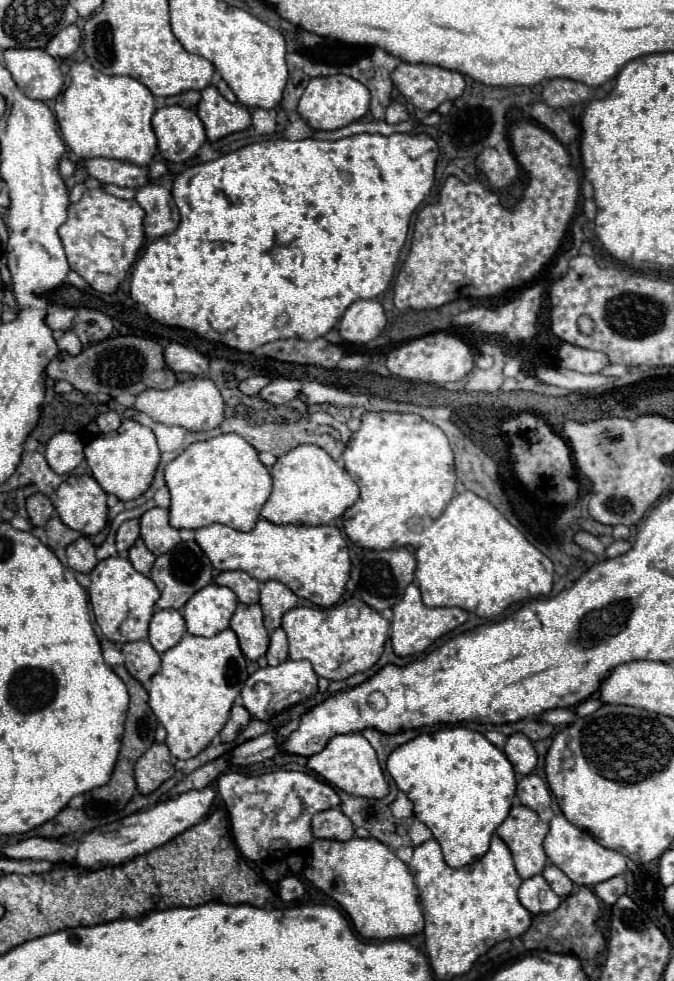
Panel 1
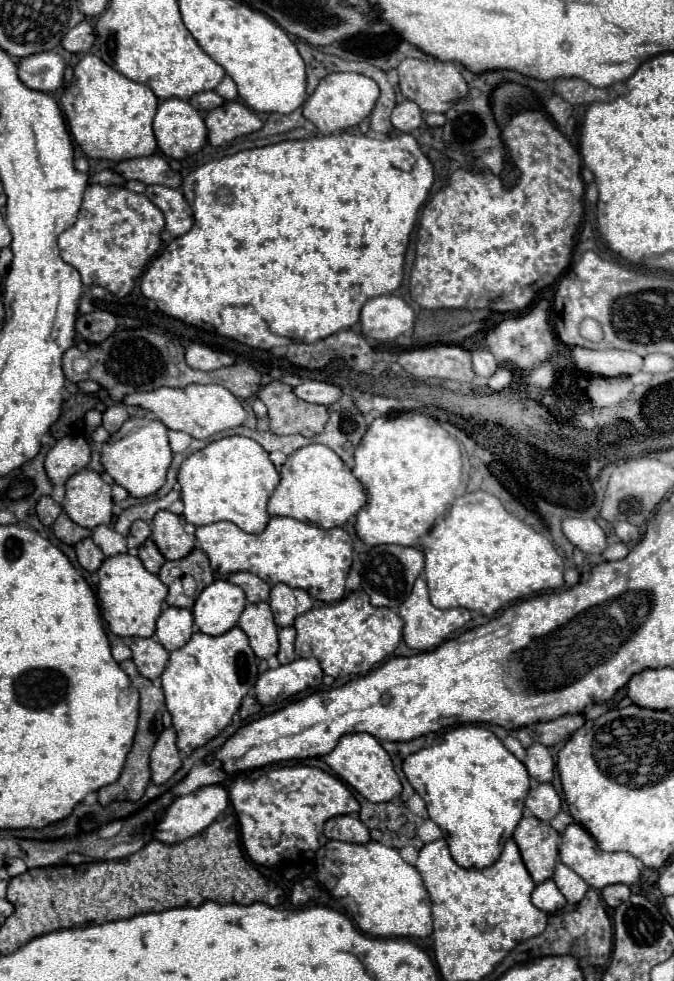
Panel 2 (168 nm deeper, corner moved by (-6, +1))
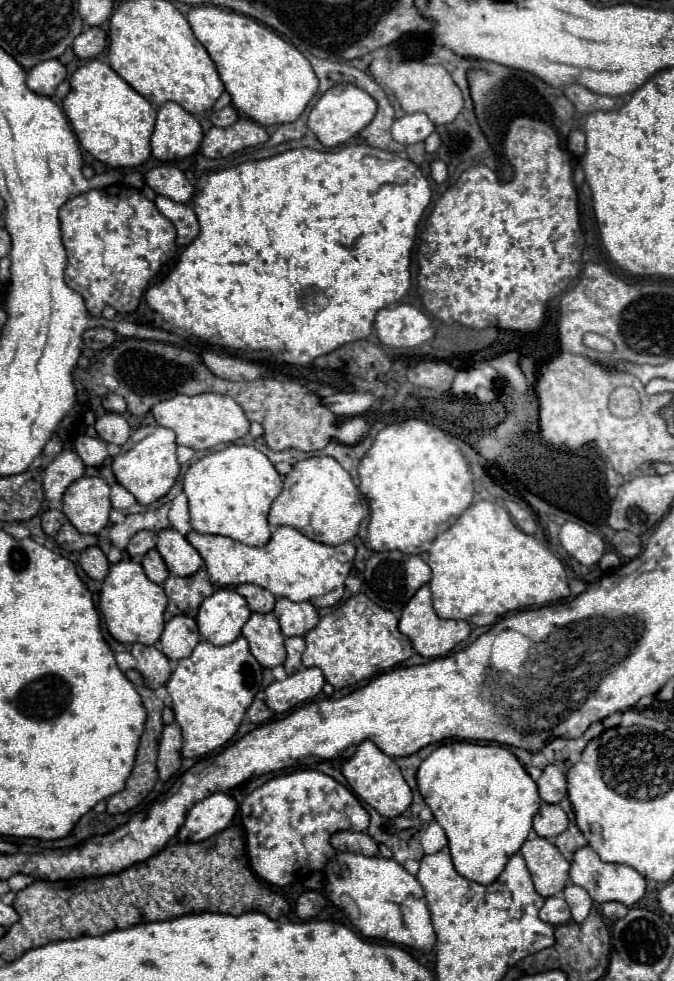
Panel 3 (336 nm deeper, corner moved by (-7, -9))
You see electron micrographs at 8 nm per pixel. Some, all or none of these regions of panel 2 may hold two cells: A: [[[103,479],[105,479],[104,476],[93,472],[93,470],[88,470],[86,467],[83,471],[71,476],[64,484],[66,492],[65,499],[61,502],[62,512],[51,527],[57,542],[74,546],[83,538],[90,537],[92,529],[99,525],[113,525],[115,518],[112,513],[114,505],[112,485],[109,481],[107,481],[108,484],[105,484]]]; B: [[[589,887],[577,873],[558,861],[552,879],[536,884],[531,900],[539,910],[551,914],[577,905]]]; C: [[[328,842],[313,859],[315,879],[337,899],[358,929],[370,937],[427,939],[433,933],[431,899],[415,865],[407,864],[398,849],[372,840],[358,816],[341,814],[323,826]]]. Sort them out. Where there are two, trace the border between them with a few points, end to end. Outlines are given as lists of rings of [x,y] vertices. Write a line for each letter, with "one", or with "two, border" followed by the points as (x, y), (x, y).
A: two, border (62, 511), (77, 524), (91, 529)
B: two, border (552, 878), (552, 881), (566, 899), (568, 905)
C: two, border (328, 840), (339, 839), (356, 843), (364, 843), (371, 840)

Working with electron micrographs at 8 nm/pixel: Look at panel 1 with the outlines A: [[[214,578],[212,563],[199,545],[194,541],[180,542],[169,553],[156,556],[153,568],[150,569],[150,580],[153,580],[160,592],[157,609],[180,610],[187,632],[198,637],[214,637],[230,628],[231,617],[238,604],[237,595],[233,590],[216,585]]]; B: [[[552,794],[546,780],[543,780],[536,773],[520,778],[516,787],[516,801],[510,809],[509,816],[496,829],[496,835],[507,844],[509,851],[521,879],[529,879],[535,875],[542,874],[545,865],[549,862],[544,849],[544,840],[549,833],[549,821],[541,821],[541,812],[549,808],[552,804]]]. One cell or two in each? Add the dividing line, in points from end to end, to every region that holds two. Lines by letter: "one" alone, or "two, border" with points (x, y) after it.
A: two, border (213, 582), (211, 581), (200, 588), (179, 609)
B: two, border (517, 803), (528, 806), (540, 815)

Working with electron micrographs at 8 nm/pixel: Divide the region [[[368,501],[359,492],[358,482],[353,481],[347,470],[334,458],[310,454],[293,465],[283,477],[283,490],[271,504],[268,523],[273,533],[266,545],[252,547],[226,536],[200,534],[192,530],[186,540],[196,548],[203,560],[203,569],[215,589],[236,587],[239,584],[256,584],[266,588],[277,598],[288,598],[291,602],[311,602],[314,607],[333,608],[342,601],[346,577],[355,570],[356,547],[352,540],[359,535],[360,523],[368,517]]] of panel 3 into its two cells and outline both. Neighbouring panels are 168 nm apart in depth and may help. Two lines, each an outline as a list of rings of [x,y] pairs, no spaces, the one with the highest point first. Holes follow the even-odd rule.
[[[310,454],[293,465],[283,477],[283,490],[271,504],[268,523],[272,529],[290,526],[304,536],[327,546],[340,546],[359,535],[360,523],[368,517],[368,501],[359,492],[347,470],[334,458]]]
[[[290,526],[274,528],[268,543],[261,547],[246,546],[246,544],[226,536],[200,534],[195,530],[188,532],[185,538],[202,557],[203,569],[208,573],[208,578],[215,589],[226,588],[226,586],[236,587],[244,583],[256,584],[256,586],[266,588],[277,598],[288,598],[291,602],[311,602],[314,607],[328,607],[330,609],[341,603],[346,577],[355,570],[356,547],[351,541],[340,544],[340,546],[327,546],[327,544],[314,542]]]

